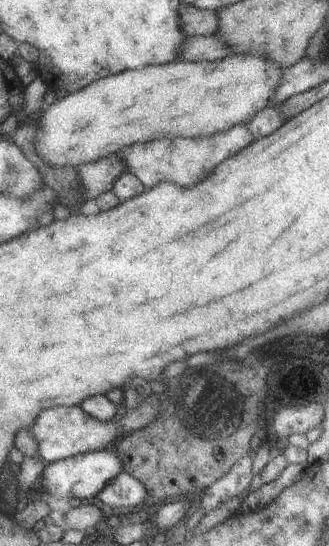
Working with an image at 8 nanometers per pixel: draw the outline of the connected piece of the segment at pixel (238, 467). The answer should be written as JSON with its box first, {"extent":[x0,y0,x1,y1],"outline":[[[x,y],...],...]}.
{"extent":[199,454,252,514],"outline":[[[252,454],[239,457],[225,476],[208,486],[203,497],[199,498],[199,508],[204,511],[204,514],[217,509],[224,501],[247,490],[252,479],[251,467]]]}

